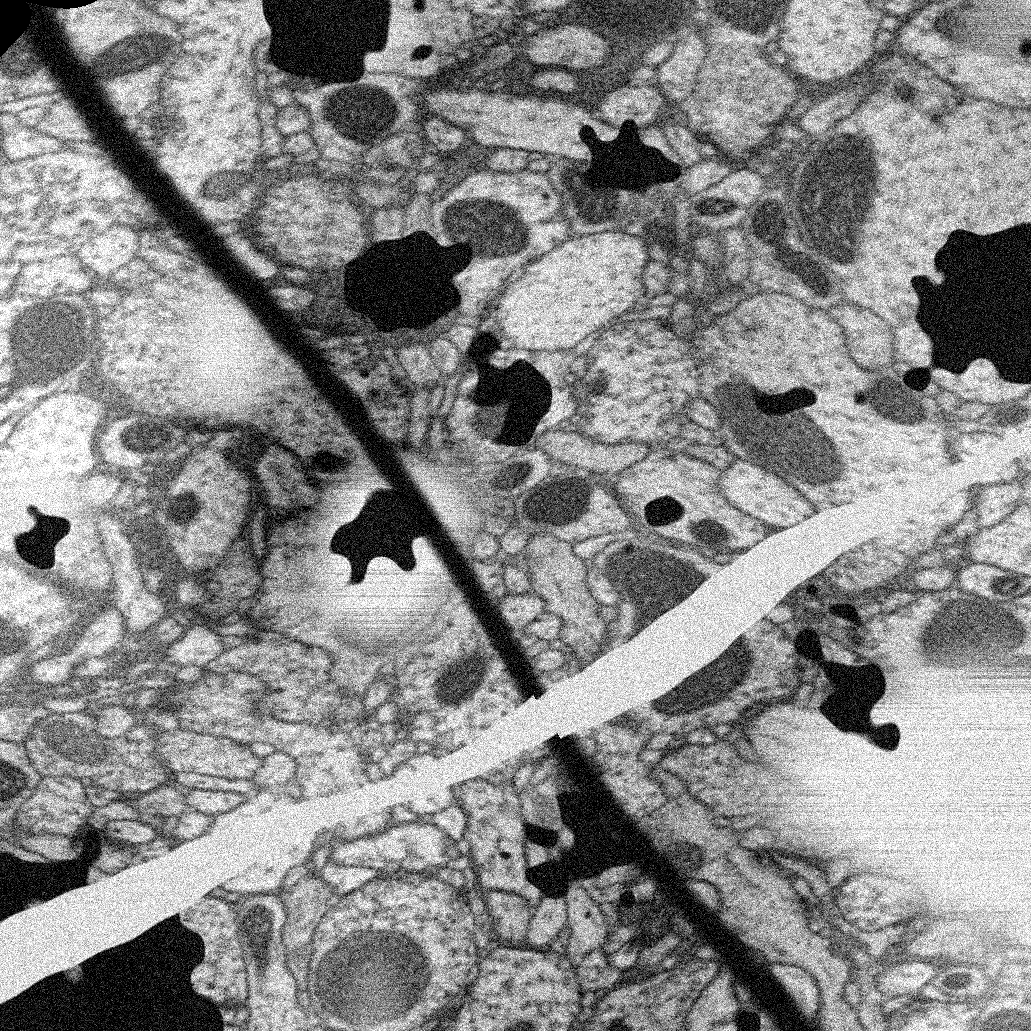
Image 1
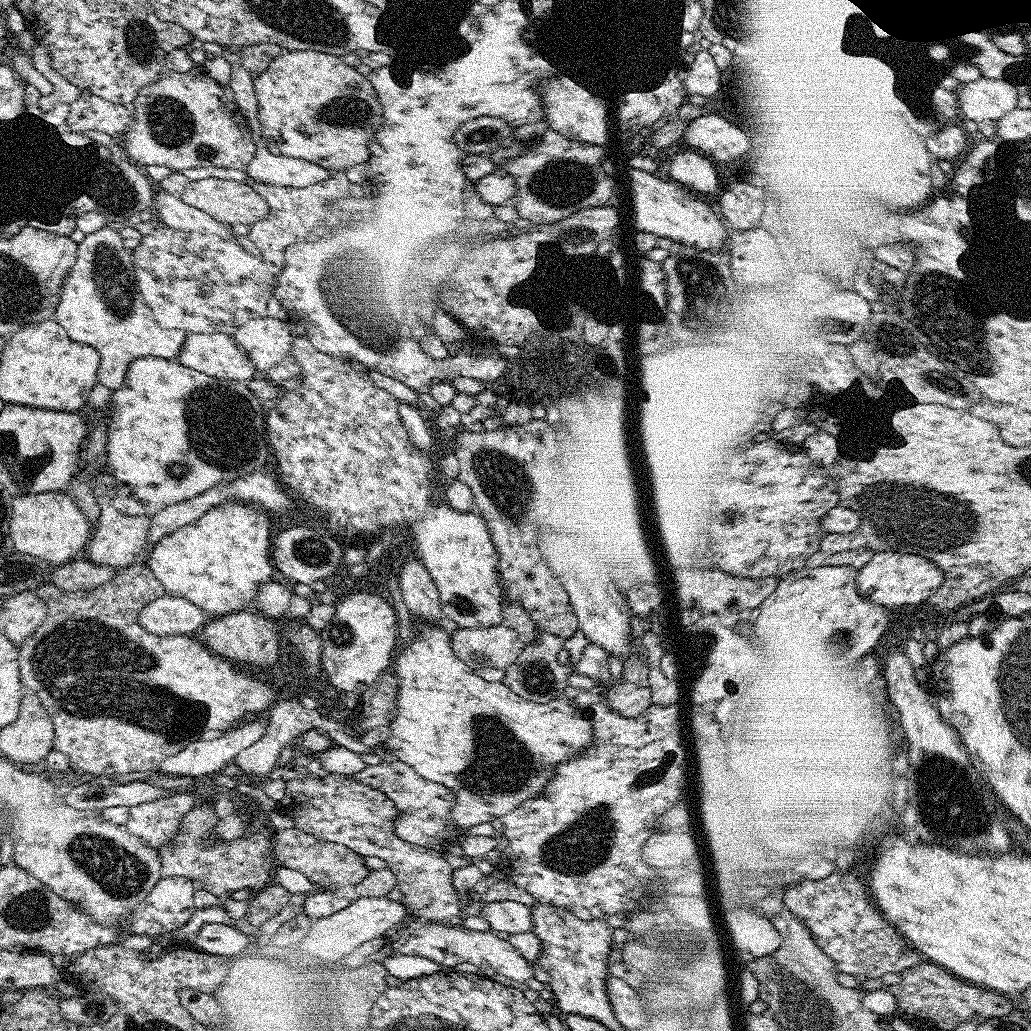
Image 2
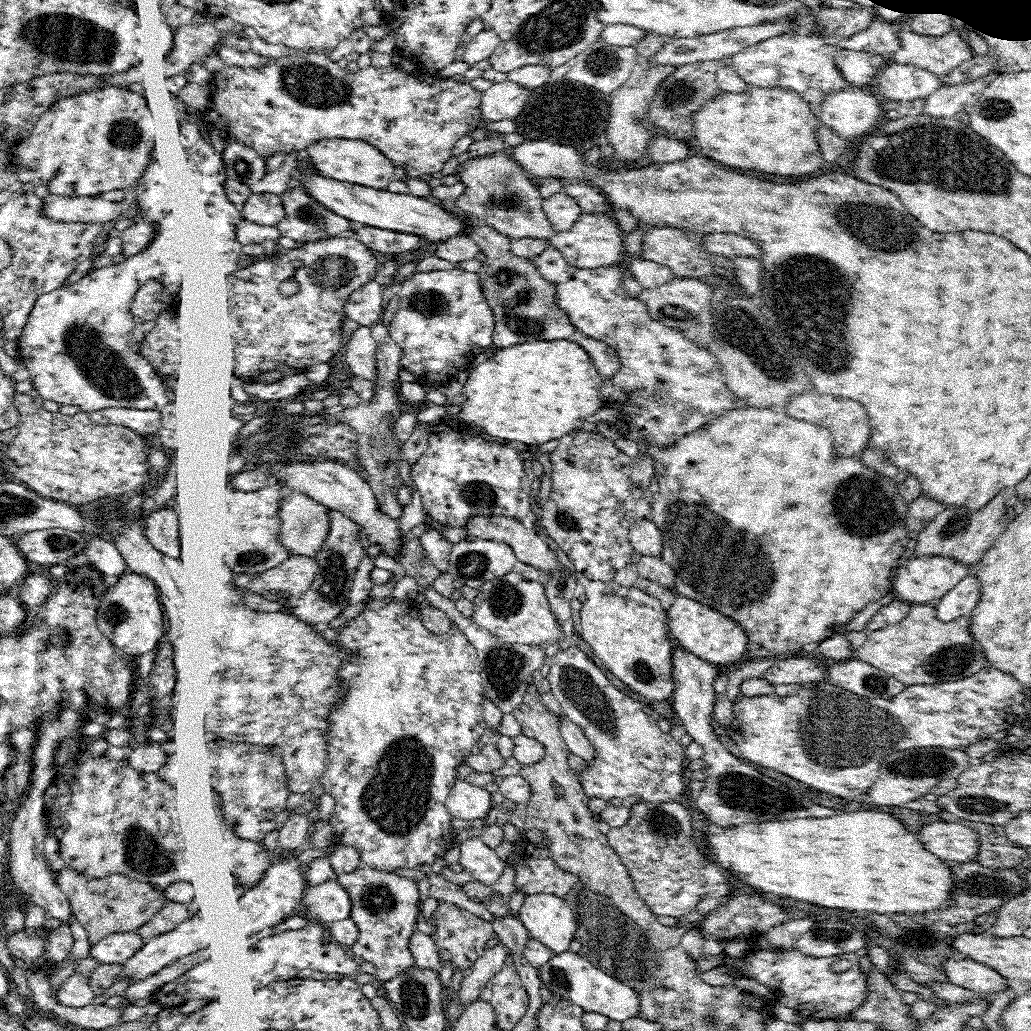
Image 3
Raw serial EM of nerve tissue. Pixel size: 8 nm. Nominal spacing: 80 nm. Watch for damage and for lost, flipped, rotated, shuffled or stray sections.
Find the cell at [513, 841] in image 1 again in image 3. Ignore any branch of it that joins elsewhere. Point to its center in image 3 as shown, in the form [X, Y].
[385, 911]

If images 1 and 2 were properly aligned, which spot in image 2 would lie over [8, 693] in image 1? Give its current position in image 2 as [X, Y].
[156, 776]

